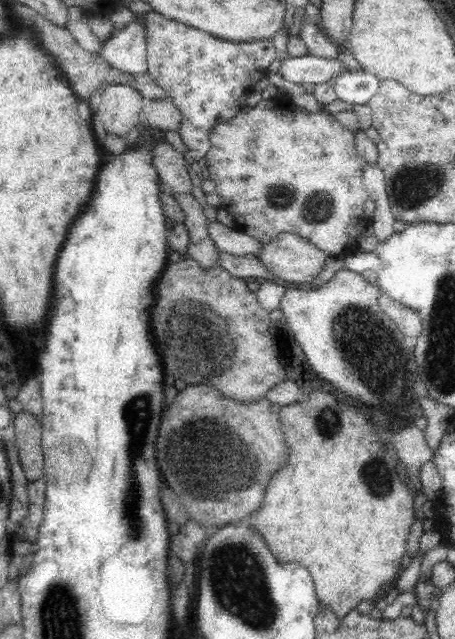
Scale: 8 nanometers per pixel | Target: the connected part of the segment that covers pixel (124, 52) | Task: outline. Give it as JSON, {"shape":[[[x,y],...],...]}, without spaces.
{"shape":[[[135,18],[124,29],[114,31],[103,42],[99,54],[114,70],[130,74],[147,72],[147,47],[141,18]]]}

